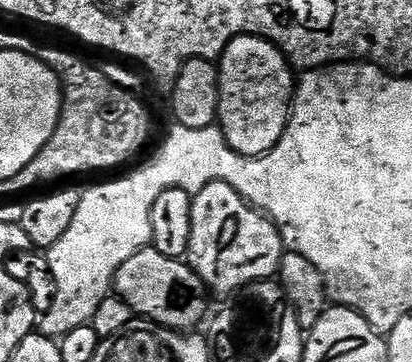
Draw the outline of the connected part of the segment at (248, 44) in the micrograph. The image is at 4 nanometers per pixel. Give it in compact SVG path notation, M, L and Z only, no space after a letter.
M240 35L227 45L219 60L217 123L237 153L247 157L267 154L283 137L293 113L295 71L285 54L258 35Z

